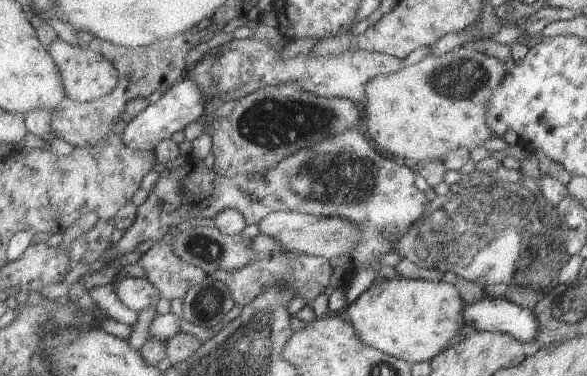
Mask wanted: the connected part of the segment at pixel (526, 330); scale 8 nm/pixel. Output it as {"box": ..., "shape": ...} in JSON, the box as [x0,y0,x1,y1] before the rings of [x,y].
{"box":[465,297,537,346],"shape":[[[486,297],[474,304],[466,304],[465,322],[470,324],[476,331],[498,331],[512,335],[523,346],[531,343],[537,333],[537,323],[530,309],[521,309],[504,299],[491,299]]]}

